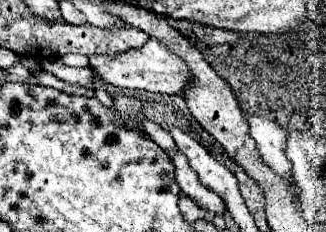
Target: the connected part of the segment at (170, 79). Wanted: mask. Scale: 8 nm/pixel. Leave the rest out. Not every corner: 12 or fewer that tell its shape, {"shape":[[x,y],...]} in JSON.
{"shape":[[156,39],[116,55],[88,55],[92,71],[120,89],[180,95],[182,59]]}

